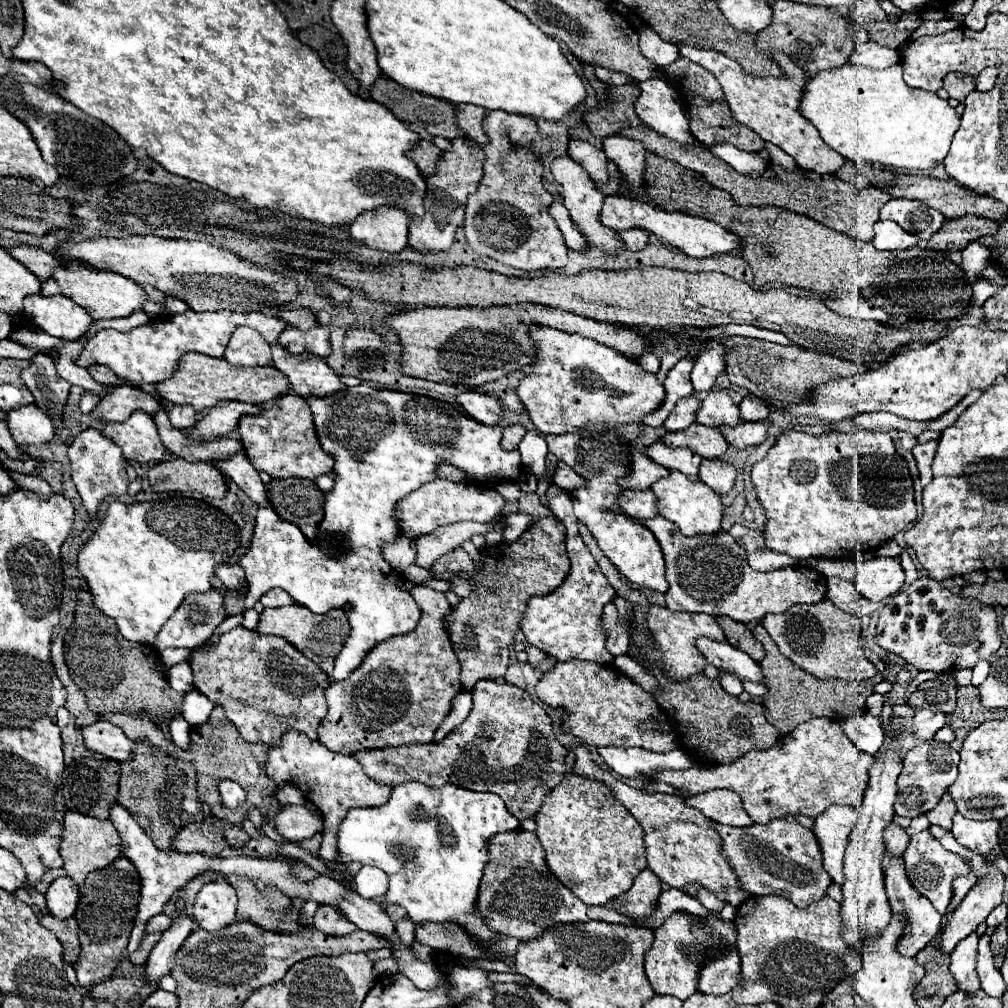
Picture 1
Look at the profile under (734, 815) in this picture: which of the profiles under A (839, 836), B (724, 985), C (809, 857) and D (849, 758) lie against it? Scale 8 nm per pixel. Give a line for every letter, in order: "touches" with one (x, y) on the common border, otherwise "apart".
A: apart
B: apart
C: touches (734, 825)
D: touches (735, 793)

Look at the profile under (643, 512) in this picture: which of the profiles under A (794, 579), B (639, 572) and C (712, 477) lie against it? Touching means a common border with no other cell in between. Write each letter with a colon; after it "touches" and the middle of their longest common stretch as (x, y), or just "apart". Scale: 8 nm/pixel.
A: touches (649, 518)
B: touches (622, 511)
C: apart

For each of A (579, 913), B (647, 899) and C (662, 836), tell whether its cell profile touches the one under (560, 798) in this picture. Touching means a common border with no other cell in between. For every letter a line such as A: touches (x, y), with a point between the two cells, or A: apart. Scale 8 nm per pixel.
A: touches (560, 881)
B: touches (631, 884)
C: touches (623, 805)

